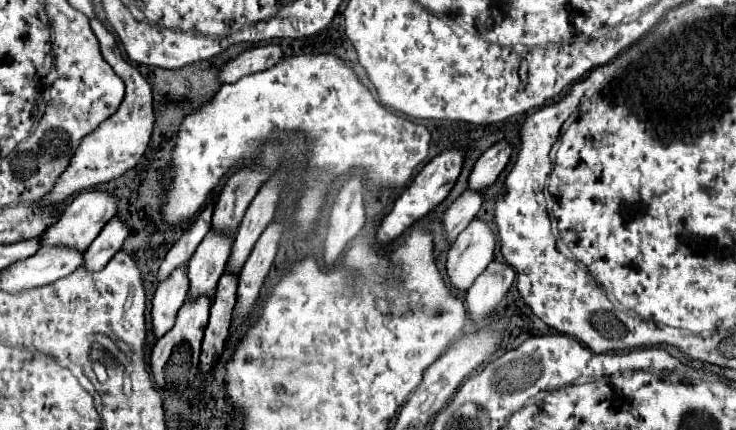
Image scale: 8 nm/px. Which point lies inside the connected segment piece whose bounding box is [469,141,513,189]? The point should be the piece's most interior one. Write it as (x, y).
(492, 162)

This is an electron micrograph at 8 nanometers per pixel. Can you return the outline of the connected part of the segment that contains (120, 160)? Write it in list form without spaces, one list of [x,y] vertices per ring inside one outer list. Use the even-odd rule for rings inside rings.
[[[91,19],[91,29],[101,43],[101,53],[103,53],[105,61],[113,67],[113,71],[125,83],[125,99],[113,117],[109,117],[105,123],[101,123],[101,127],[97,131],[93,131],[91,135],[87,135],[81,141],[81,147],[77,149],[65,175],[61,179],[57,179],[57,185],[51,189],[49,195],[45,195],[41,201],[37,201],[41,205],[63,203],[67,197],[81,191],[83,187],[95,187],[95,185],[107,183],[115,177],[121,177],[125,171],[133,169],[139,163],[141,155],[145,153],[145,149],[149,145],[151,133],[153,133],[155,113],[153,113],[151,85],[143,79],[143,75],[137,71],[137,67],[133,67],[129,61],[123,59],[123,55],[117,47],[115,35],[111,31],[107,31],[99,19]]]

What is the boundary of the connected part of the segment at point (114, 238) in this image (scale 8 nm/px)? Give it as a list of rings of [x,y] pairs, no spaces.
[[[113,217],[105,225],[105,229],[97,235],[97,239],[87,247],[83,265],[89,271],[99,271],[123,247],[123,241],[127,237],[129,237],[129,225],[121,217]]]

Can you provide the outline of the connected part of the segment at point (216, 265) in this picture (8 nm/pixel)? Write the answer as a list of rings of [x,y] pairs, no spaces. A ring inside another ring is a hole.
[[[211,229],[201,245],[195,249],[187,271],[189,271],[189,297],[209,295],[215,287],[219,277],[225,271],[225,261],[229,259],[229,249],[233,247],[233,235],[217,233]]]

